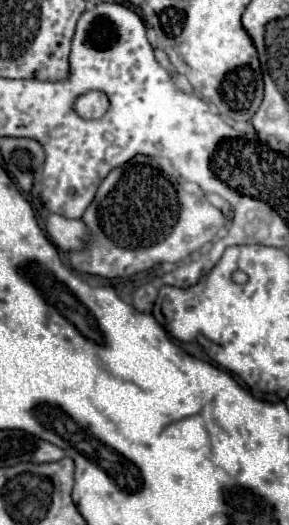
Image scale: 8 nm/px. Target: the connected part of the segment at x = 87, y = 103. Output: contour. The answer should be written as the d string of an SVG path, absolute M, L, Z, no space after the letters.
M88 92L76 100L76 112L82 118L102 118L108 108L108 98L104 92Z

